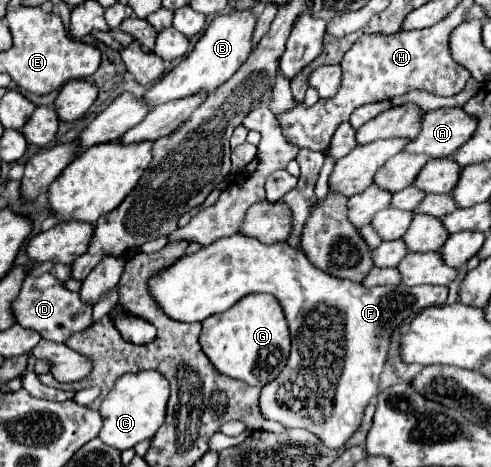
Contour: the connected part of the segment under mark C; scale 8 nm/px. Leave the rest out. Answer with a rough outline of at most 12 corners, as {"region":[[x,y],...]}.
{"region":[[122,374],[100,404],[100,440],[128,450],[166,416],[168,380]]}

